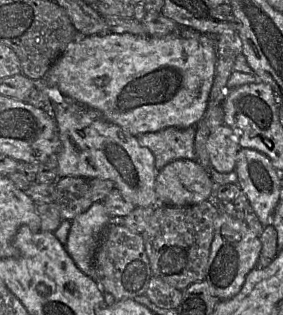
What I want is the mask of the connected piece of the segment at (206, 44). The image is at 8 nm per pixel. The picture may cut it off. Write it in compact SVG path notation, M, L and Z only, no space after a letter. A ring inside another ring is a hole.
M105 33L94 36L79 36L73 41L59 59L50 67L47 74L43 78L42 91L50 98L50 111L53 111L51 100L57 101L67 99L81 105L98 110L104 118L123 128L133 136L138 136L143 133L157 132L167 127L188 128L199 123L205 115L212 85L214 82L215 71L217 64L217 52L214 38L210 35L202 33L185 36L183 34L171 34L165 37L153 36L136 36L129 33Z

